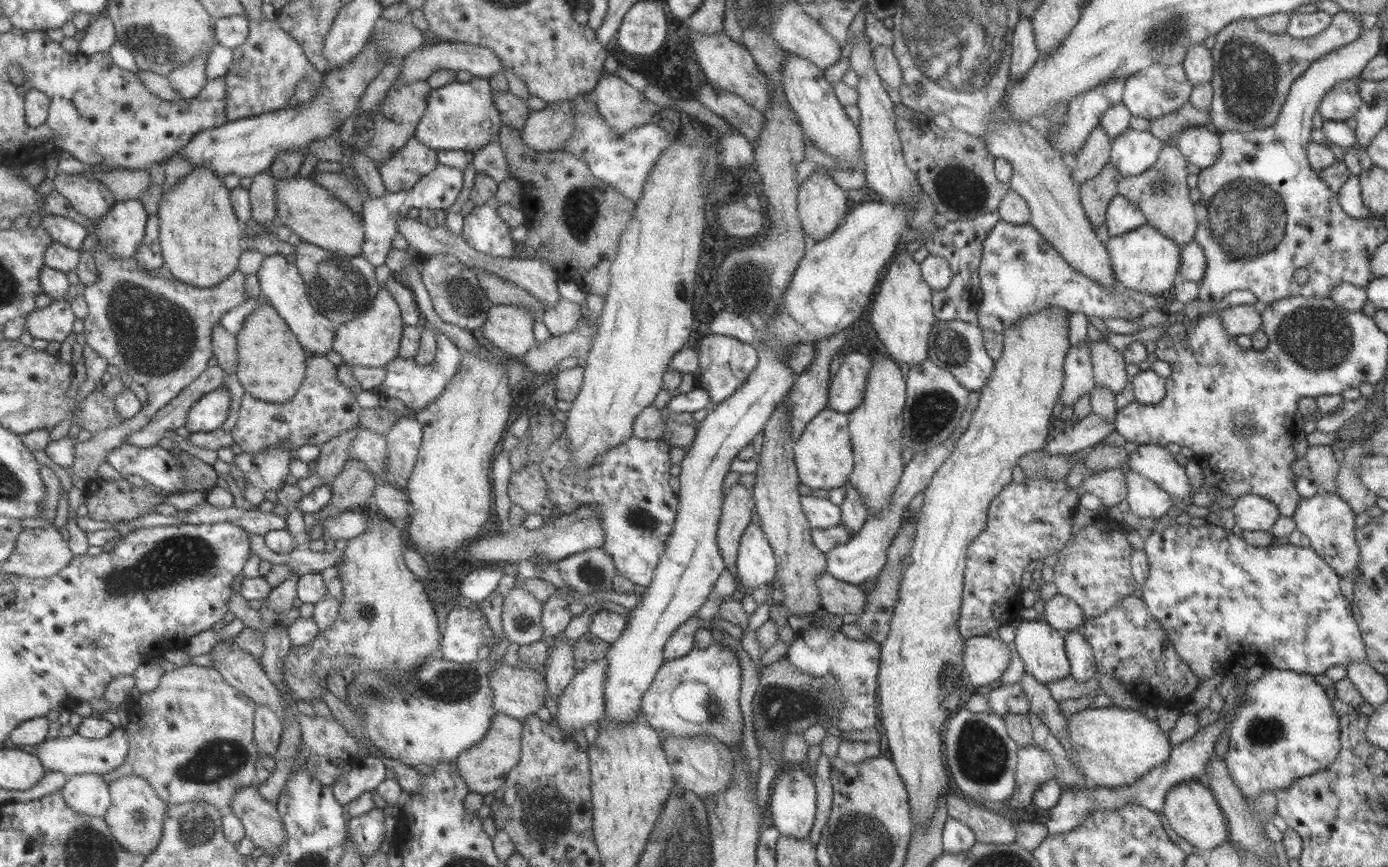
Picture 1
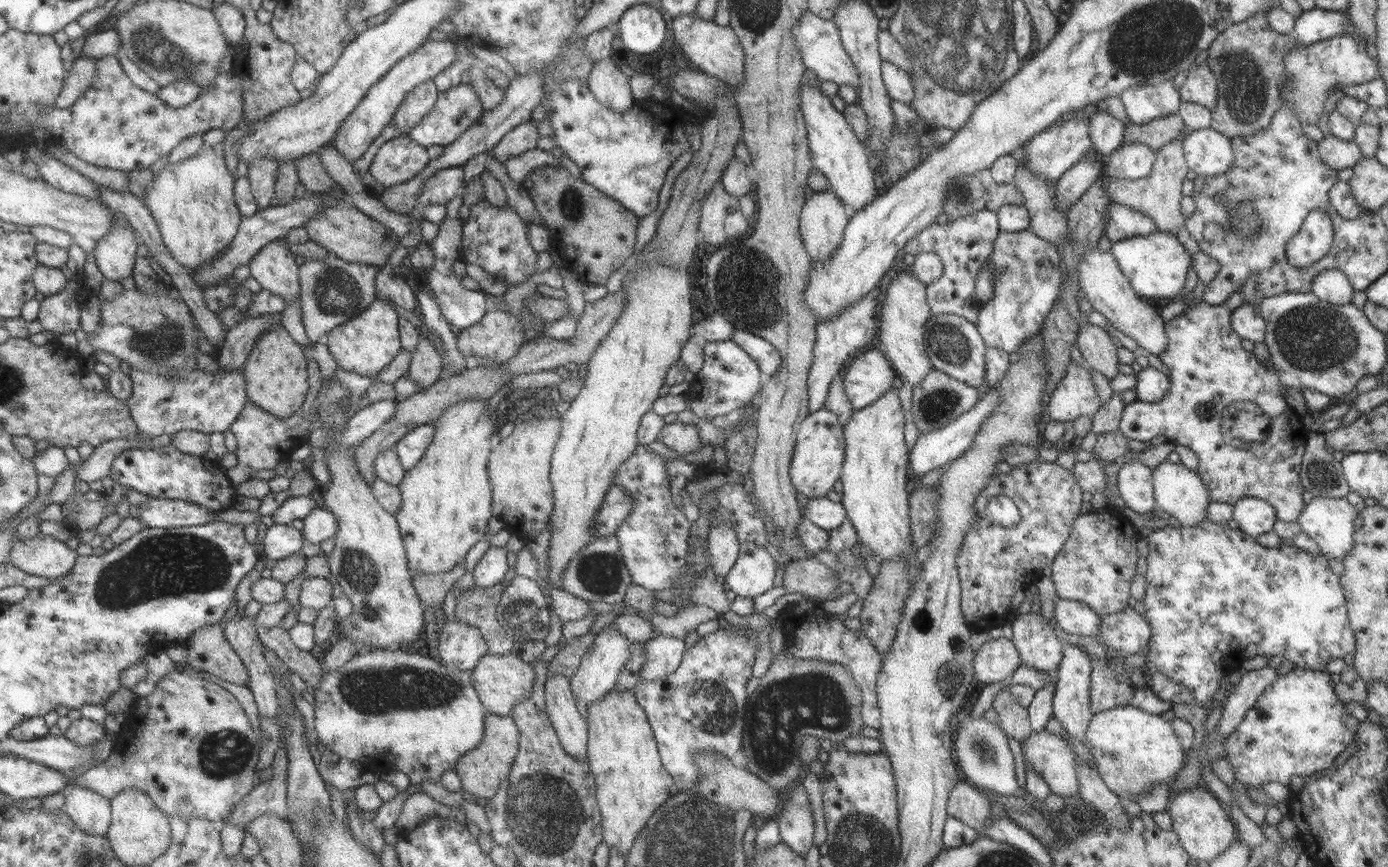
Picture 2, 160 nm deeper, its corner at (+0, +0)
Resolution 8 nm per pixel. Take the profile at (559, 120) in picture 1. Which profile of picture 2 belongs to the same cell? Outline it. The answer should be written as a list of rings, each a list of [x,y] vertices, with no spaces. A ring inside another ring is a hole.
[[[528,120],[509,130],[489,151],[497,163],[504,165],[509,158],[521,155],[523,152],[536,148],[539,139],[537,125]]]

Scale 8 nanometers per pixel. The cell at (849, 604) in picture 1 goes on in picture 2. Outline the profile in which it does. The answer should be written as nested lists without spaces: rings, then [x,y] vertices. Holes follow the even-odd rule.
[[[815,557],[787,560],[784,566],[782,586],[787,593],[799,592],[820,603],[834,592],[838,584],[834,571]]]

